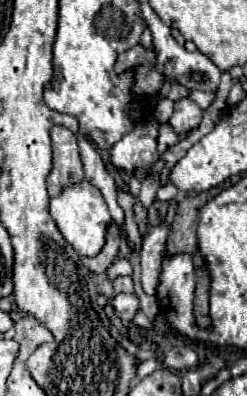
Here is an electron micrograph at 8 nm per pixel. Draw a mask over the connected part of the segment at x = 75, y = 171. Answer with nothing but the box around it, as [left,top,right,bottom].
[46,125,84,197]

